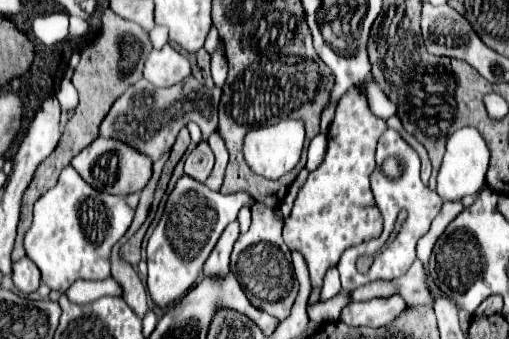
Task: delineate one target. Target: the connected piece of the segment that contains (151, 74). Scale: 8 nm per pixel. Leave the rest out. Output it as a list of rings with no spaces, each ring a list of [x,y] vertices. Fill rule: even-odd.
[[[166,44],[160,50],[152,50],[144,68],[144,78],[150,80],[154,86],[178,84],[188,74],[190,74],[188,58],[182,56],[172,44]]]

